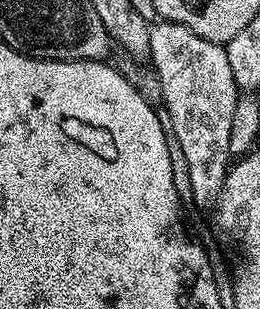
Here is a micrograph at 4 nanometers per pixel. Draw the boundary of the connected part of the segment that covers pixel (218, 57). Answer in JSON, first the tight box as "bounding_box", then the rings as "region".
{"bounding_box":[148,21,240,212],"region":[[[158,21],[150,29],[148,59],[149,62],[154,62],[152,70],[162,86],[162,103],[170,114],[168,127],[172,132],[173,142],[177,150],[178,147],[182,150],[182,159],[186,162],[186,179],[190,182],[190,195],[200,210],[209,212],[218,204],[226,172],[232,166],[228,137],[232,133],[232,113],[236,113],[236,101],[240,92],[232,77],[232,65],[228,65],[228,53],[223,44],[208,41],[192,33],[192,29],[184,25]]]}

